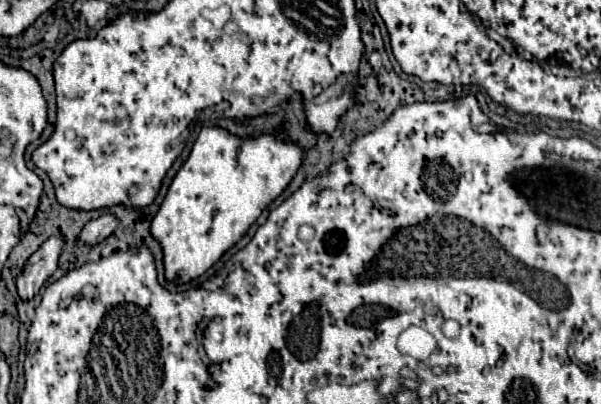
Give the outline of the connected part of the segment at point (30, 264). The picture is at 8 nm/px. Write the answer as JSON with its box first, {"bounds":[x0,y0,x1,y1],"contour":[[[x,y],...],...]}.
{"bounds":[17,237,63,301],"contour":[[[51,237],[39,247],[39,251],[35,251],[29,257],[21,277],[17,279],[17,295],[21,301],[35,297],[35,293],[43,287],[49,275],[53,275],[53,271],[57,269],[61,245],[63,245],[61,237]]]}

